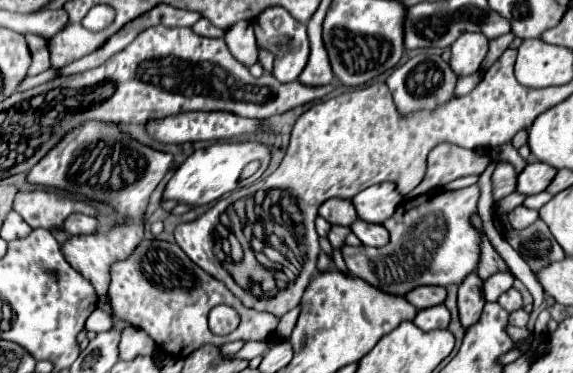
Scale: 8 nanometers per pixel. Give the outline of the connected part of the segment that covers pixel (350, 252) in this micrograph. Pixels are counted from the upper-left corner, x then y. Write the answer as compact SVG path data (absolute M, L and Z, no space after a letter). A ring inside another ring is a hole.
M478 185L458 189L458 191L446 191L446 193L426 193L414 199L406 199L406 203L400 203L394 217L384 223L384 227L390 231L390 243L384 247L342 247L342 257L346 261L346 267L352 275L364 279L372 287L404 297L408 291L420 287L420 285L458 285L464 281L468 273L472 273L478 265L478 233L470 225L470 215L476 213L476 201L478 201L480 189Z

